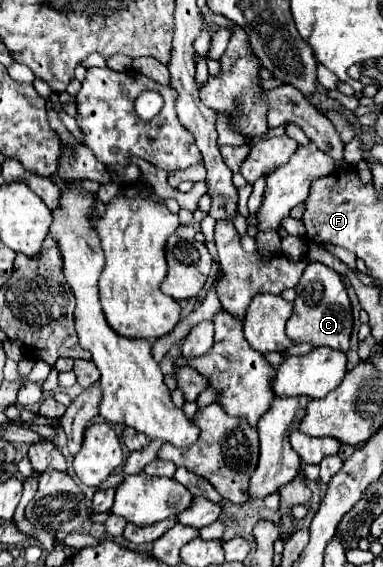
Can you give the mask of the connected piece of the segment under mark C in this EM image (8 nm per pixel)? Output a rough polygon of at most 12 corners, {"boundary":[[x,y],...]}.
{"boundary":[[310,262],[286,332],[346,352],[352,308],[340,274]]}

